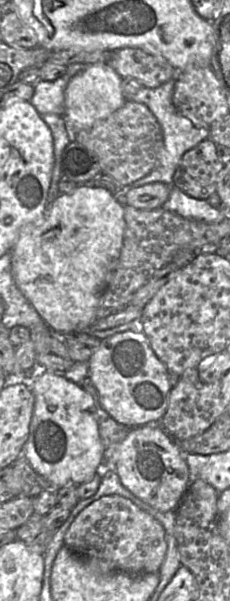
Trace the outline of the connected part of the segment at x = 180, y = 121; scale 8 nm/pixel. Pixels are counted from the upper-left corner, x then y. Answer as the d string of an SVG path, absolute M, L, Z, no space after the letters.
M175 78L155 88L142 86L137 93L126 95L126 101L133 101L146 105L156 117L163 133L162 148L154 168L144 177L136 180L128 186L123 186L125 191L132 187L138 187L147 183L161 182L167 185L173 184L173 176L178 163L185 152L205 139L210 139L210 125L197 117L185 117L174 106L172 97L175 86Z

